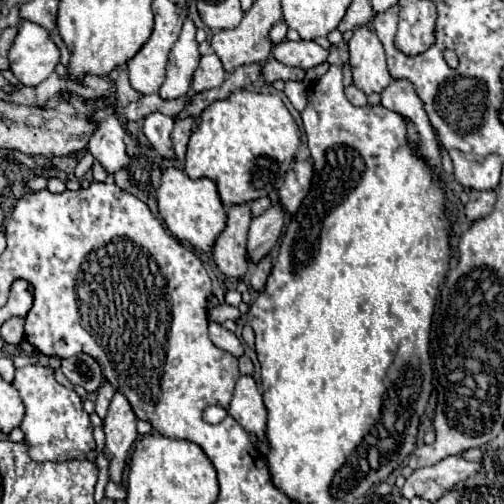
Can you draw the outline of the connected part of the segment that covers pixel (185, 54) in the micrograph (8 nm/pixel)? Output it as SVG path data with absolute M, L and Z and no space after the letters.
M192 19L184 21L184 27L178 35L178 41L174 43L168 59L168 75L164 85L160 87L162 99L174 99L182 97L190 89L192 73L198 67L198 43L196 43L196 27Z

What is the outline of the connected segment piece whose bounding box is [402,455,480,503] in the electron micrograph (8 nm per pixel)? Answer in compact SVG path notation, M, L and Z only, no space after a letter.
M460 455L446 457L436 465L416 469L404 483L402 487L402 497L412 499L412 497L422 497L428 501L438 501L446 491L450 491L456 481L468 479L480 469L478 463L466 461Z

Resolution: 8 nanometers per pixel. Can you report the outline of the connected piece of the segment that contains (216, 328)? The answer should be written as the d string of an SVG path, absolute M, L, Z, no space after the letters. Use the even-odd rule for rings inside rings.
M210 323L210 339L216 347L232 353L234 357L242 357L244 355L244 347L242 347L242 341L228 329L224 329L220 323Z

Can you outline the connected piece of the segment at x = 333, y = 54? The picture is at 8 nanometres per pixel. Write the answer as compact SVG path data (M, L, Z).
M336 47L330 49L330 55L328 55L328 63L330 63L330 65L344 67L346 61L348 61L348 51L346 51L346 49L336 49Z

